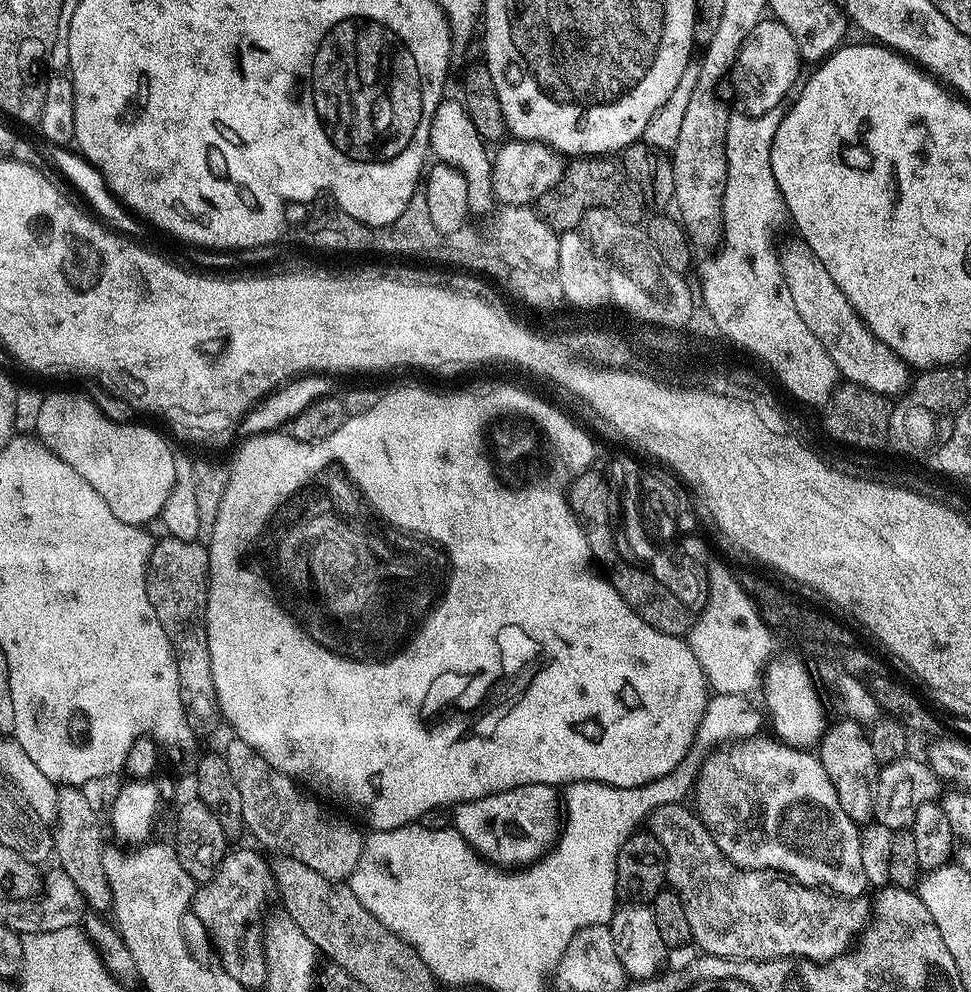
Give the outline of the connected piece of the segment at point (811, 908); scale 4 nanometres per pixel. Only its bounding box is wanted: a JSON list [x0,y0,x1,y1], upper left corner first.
[647,803,874,962]

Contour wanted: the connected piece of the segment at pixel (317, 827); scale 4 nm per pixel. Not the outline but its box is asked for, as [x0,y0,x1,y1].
[222,738,364,881]

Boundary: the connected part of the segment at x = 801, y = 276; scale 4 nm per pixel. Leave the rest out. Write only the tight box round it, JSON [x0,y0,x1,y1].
[781,242,910,398]

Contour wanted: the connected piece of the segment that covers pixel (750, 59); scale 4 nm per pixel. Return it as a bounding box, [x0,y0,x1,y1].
[735,18,802,116]

